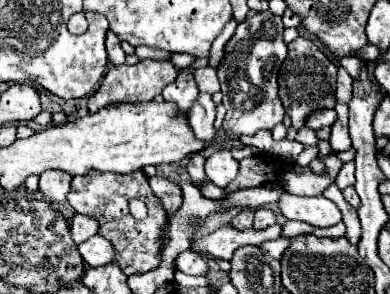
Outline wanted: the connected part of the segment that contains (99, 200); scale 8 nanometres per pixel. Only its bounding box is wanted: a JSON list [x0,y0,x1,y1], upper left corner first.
[67,172,167,274]

